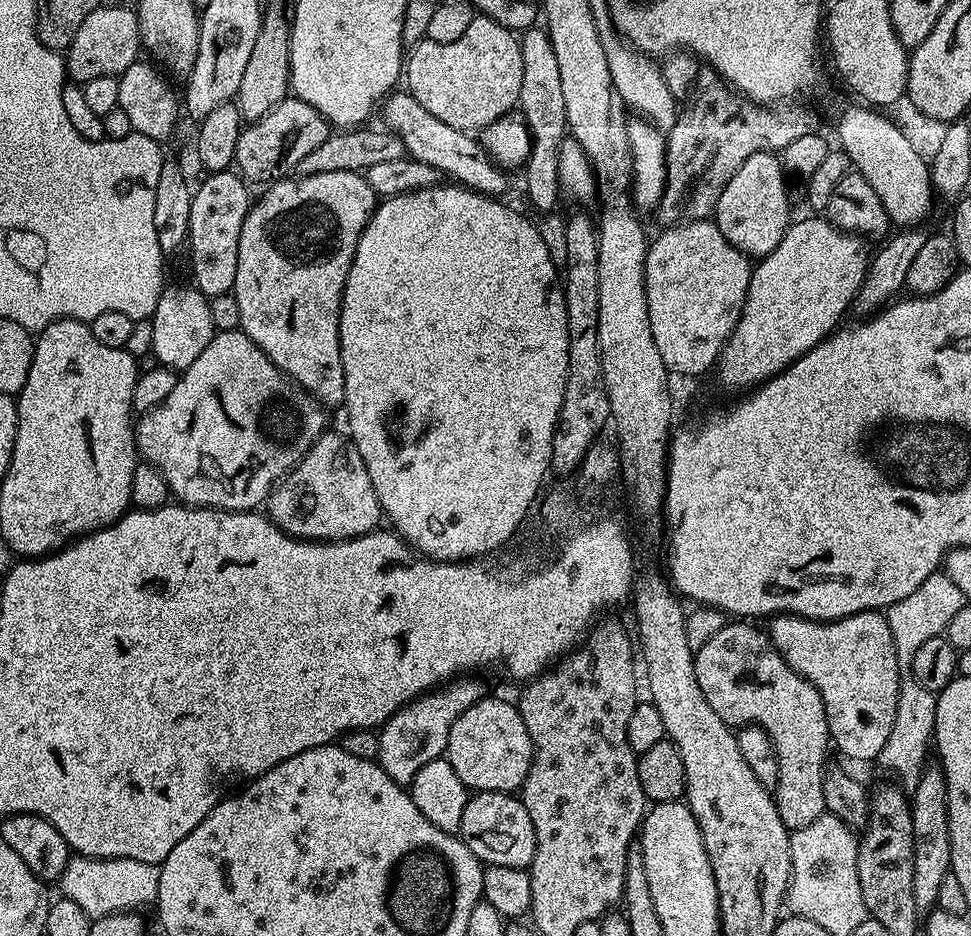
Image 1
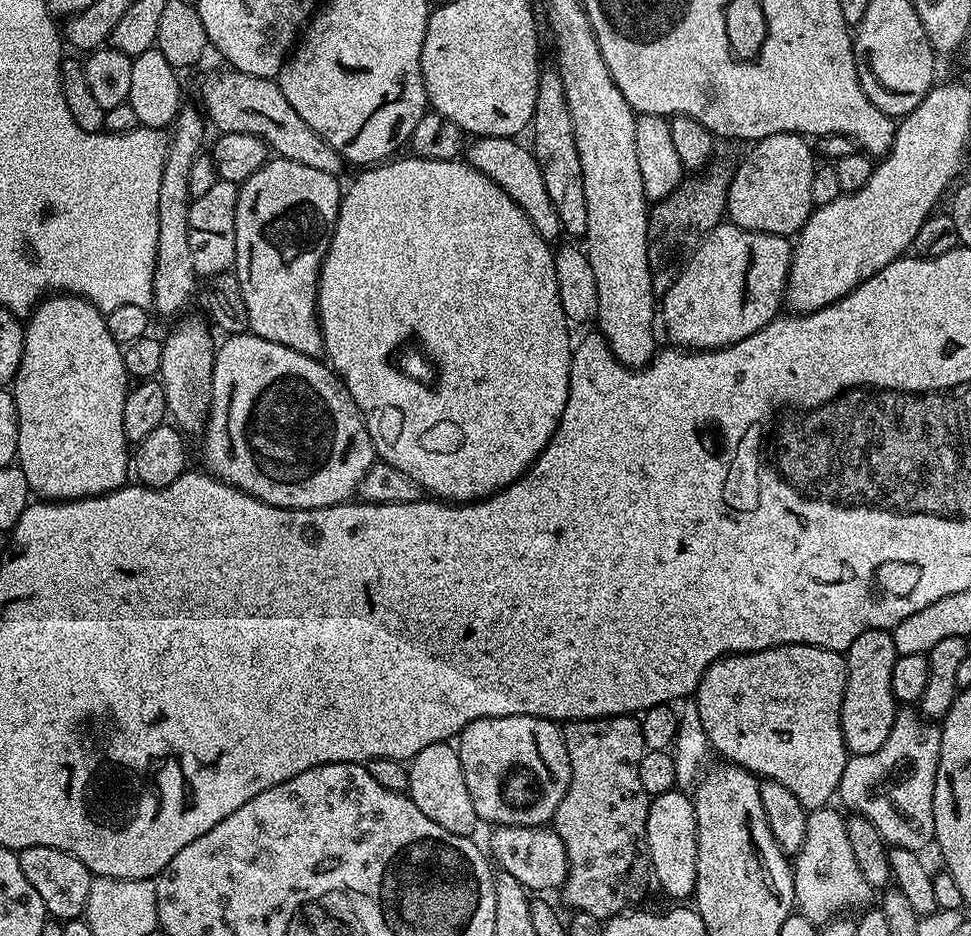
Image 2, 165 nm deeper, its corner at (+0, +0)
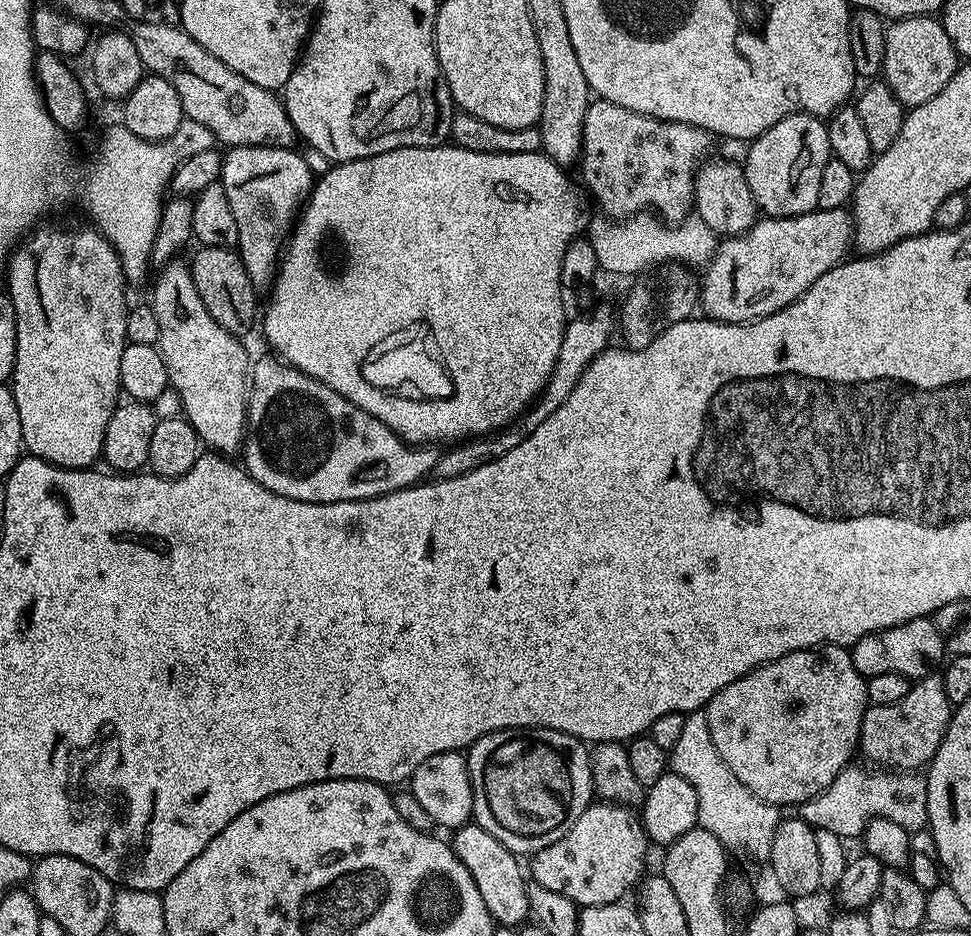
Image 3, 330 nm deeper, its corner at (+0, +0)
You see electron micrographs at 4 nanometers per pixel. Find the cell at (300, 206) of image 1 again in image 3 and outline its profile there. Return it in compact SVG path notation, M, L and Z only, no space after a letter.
M242 146L223 153L218 183L226 190L234 222L238 222L238 251L246 274L257 290L271 285L286 237L312 191L312 168L292 148Z

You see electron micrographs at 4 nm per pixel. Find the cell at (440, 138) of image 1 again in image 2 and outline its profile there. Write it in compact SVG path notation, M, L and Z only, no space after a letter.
M477 136L467 149L467 163L486 174L486 178L490 178L498 186L502 186L509 201L528 215L532 225L540 231L542 239L556 242L562 236L558 210L554 208L550 194L546 192L546 182L542 182L542 170L540 163L536 161L536 153L531 147L524 145L523 148L520 142L510 136Z

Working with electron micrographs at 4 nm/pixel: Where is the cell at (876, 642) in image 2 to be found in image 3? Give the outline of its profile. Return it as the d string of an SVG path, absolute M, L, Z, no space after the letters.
M925 619L923 624L924 632L920 632L919 623L909 622L893 628L883 628L881 632L866 634L857 644L851 645L854 666L866 678L874 674L891 672L897 672L909 678L919 678L925 674L935 673L945 659L946 640L936 628L935 619Z

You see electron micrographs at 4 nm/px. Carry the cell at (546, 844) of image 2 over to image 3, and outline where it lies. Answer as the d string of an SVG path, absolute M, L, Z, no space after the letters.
M589 804L582 818L570 826L561 840L531 857L531 879L546 886L546 890L554 890L554 894L566 894L566 898L585 908L623 901L627 897L624 895L631 888L632 892L645 875L644 859L650 849L641 817L632 812L635 811L631 807L622 804Z

